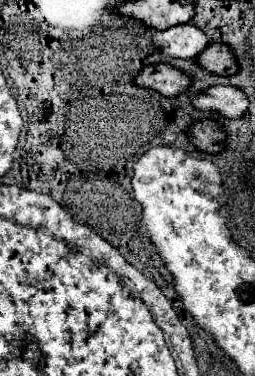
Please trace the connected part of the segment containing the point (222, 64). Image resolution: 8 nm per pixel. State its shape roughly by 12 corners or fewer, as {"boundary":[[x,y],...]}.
{"boundary":[[209,44],[197,62],[213,74],[239,72],[233,48]]}

